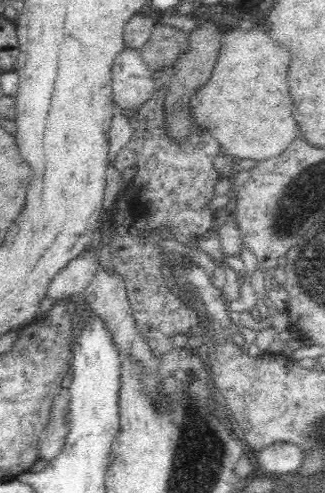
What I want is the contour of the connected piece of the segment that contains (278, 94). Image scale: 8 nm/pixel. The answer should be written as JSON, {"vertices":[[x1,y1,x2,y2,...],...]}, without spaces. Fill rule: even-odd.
{"vertices":[[256,28,223,33,219,54,210,80,190,98,195,120,210,131,224,155,235,160,248,158,257,162,276,158,299,132,288,92,288,50]]}

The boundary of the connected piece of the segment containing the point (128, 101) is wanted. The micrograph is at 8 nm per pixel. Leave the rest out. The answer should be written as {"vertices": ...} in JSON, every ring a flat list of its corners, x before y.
{"vertices":[[125,48,114,61,111,70,113,101,128,115,155,92,152,71,142,60,138,49]]}

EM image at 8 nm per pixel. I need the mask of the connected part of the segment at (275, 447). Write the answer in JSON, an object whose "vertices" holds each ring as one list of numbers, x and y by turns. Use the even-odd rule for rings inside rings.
{"vertices":[[274,443,262,450,254,451,258,455,261,466,258,470,264,470,266,475,288,474,302,466,304,451,292,443]]}

